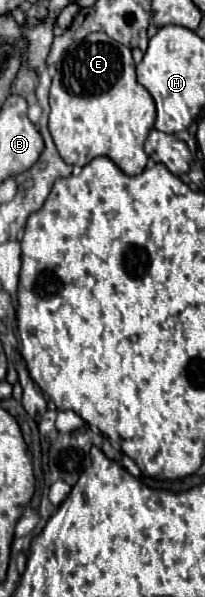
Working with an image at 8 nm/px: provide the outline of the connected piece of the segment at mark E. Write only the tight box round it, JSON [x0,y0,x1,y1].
[48,32,156,174]

